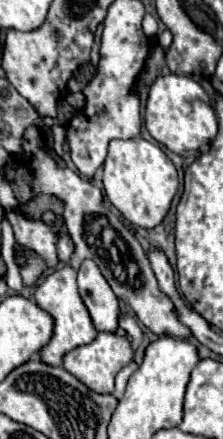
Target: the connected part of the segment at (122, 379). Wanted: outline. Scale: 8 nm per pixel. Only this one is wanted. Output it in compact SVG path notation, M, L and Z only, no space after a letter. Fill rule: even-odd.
M132 360L128 366L124 366L118 376L116 376L116 390L114 390L114 396L120 400L124 396L124 390L126 390L126 384L128 384L128 378L132 376L132 372L138 368L138 364Z

